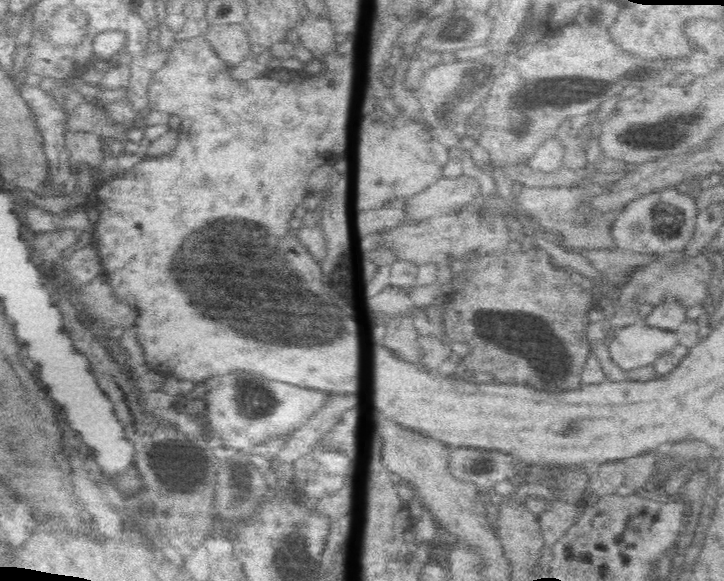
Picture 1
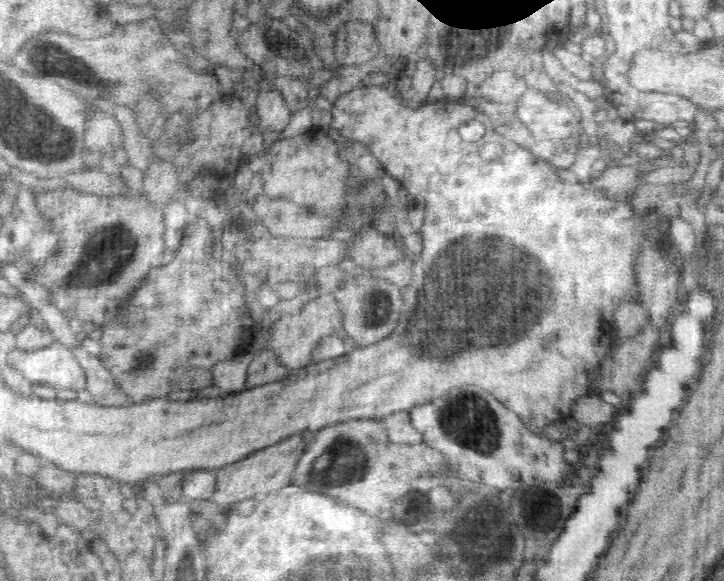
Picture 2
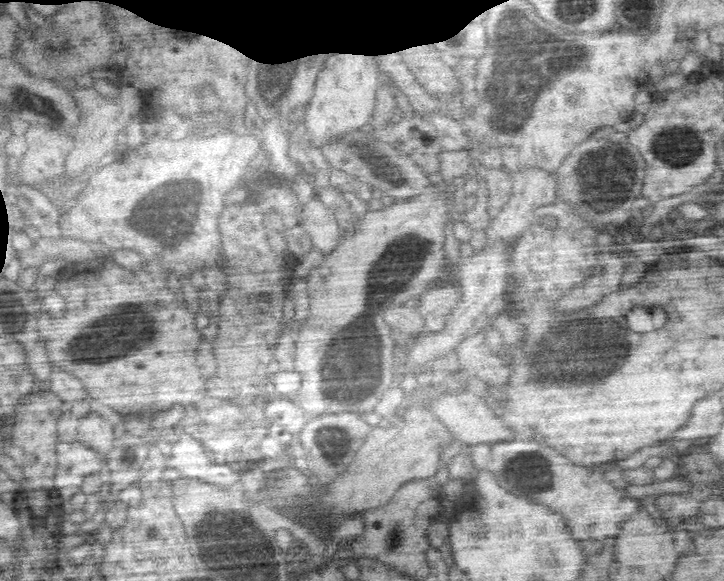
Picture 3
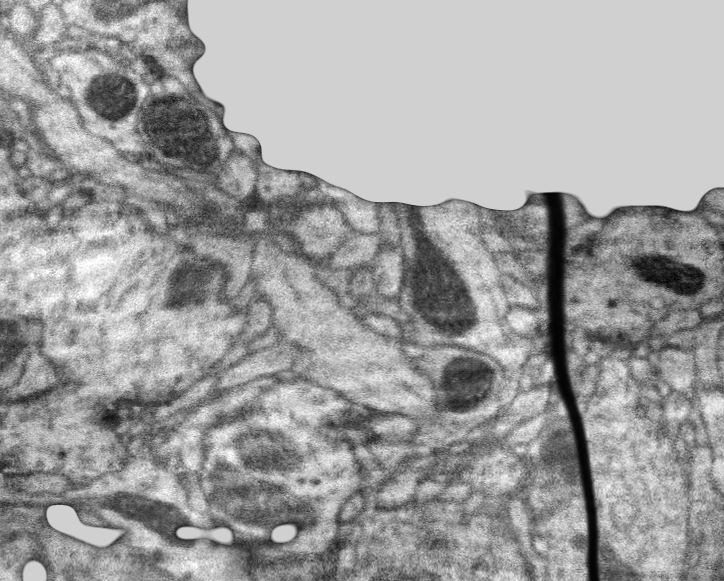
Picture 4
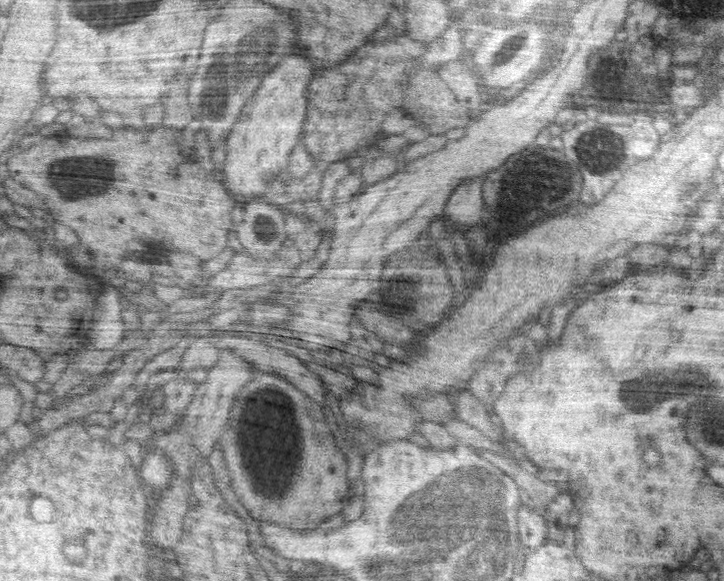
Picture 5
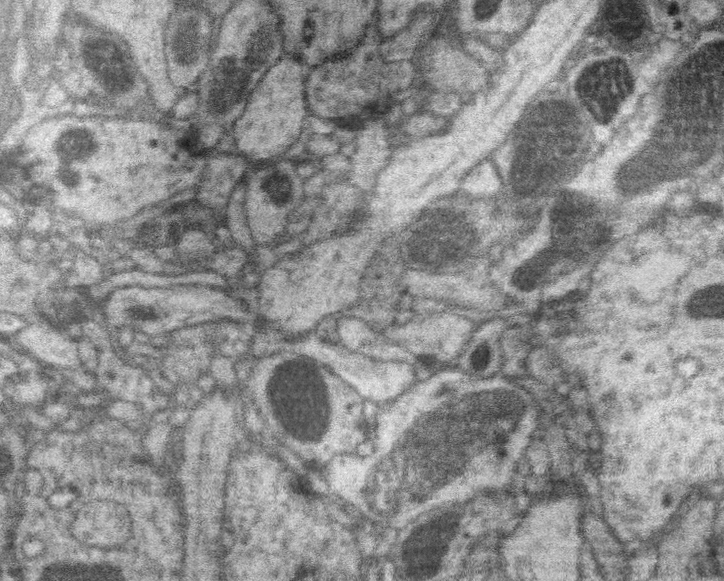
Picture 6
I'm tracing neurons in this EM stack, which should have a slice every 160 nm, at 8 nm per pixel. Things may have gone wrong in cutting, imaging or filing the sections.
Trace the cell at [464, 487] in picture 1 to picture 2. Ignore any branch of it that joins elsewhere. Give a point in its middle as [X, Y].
[268, 470]

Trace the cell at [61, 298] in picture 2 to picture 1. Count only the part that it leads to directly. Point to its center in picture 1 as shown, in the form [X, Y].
[565, 212]

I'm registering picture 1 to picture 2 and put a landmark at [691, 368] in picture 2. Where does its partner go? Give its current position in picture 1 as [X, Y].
[12, 301]

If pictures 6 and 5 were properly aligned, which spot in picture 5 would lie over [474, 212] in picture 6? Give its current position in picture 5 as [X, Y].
[445, 255]

